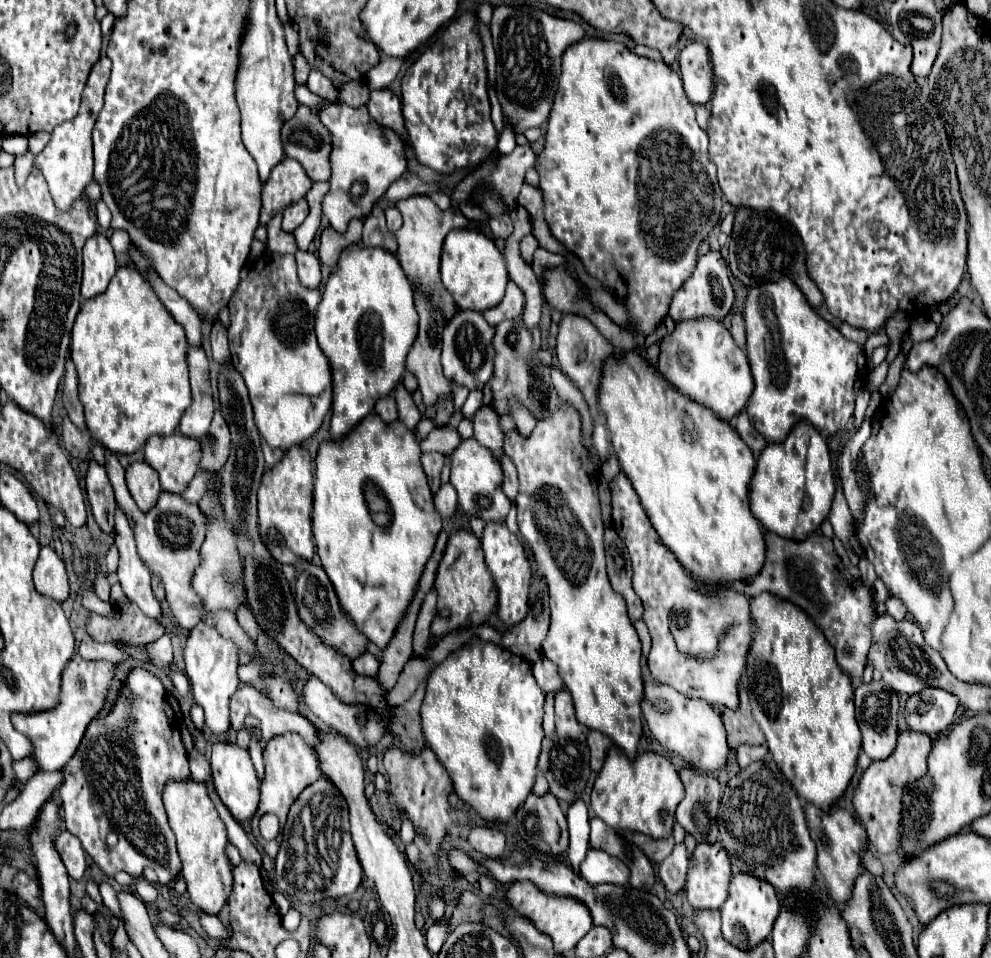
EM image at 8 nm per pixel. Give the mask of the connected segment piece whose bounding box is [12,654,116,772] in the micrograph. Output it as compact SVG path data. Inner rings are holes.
M76 654L68 662L68 668L64 668L64 672L62 672L62 698L54 710L40 712L40 714L16 714L16 716L12 716L12 724L16 726L16 730L24 732L32 740L32 744L34 744L32 758L38 762L38 766L44 772L62 770L66 766L66 762L74 756L88 724L104 708L114 670L116 670L116 666L112 662L84 660Z

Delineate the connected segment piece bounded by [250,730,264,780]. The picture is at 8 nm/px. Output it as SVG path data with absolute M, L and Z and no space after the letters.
M254 730L252 742L250 742L250 756L252 756L254 768L256 768L258 780L262 780L262 778L264 778L264 764L262 764L262 746L260 746L260 740L258 740L258 732L256 732L256 730Z

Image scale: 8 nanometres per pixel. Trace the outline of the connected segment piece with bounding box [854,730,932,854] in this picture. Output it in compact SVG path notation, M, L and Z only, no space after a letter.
M904 730L898 736L896 750L886 758L872 762L870 768L862 774L862 780L854 794L854 808L868 832L868 840L876 846L880 854L898 852L900 850L900 814L902 814L902 786L914 786L914 780L922 778L926 772L926 758L932 746L932 736L926 732L910 732Z

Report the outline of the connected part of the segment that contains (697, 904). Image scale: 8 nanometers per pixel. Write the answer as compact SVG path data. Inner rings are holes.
M698 844L686 878L686 896L694 910L718 910L728 898L730 860L718 844Z

